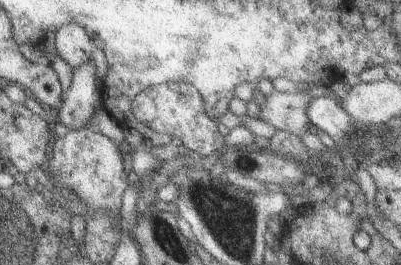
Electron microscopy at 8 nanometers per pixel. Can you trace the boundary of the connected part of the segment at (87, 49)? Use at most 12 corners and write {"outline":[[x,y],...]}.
{"outline":[[68,23],[55,31],[54,49],[72,69],[91,59],[92,40]]}

